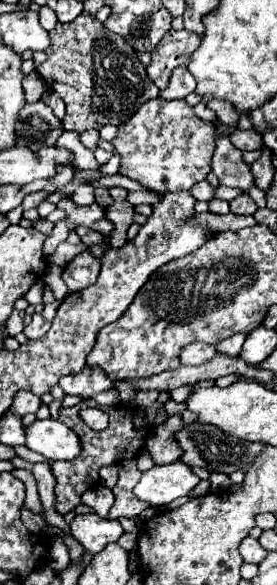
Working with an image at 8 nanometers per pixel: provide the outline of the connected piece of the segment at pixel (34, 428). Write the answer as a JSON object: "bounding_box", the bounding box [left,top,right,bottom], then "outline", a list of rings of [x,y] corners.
{"bounding_box":[25,418,81,460],"outline":[[[55,418],[35,420],[25,426],[25,446],[47,460],[71,460],[81,454],[79,438]]]}

